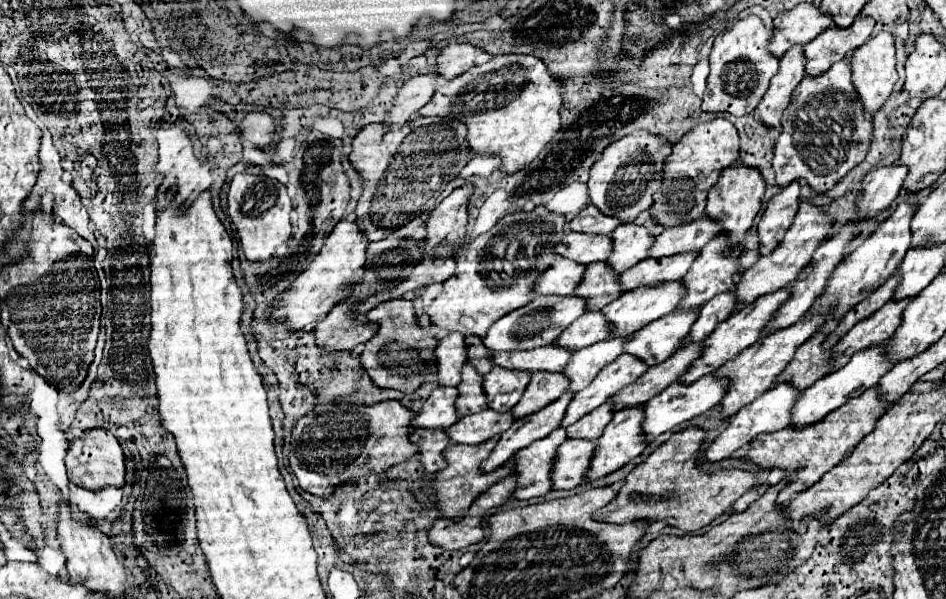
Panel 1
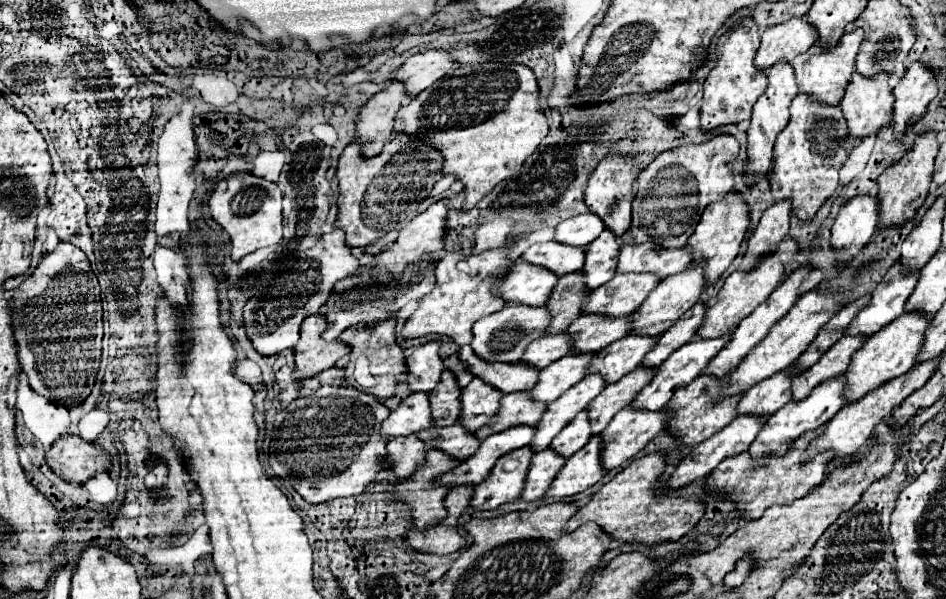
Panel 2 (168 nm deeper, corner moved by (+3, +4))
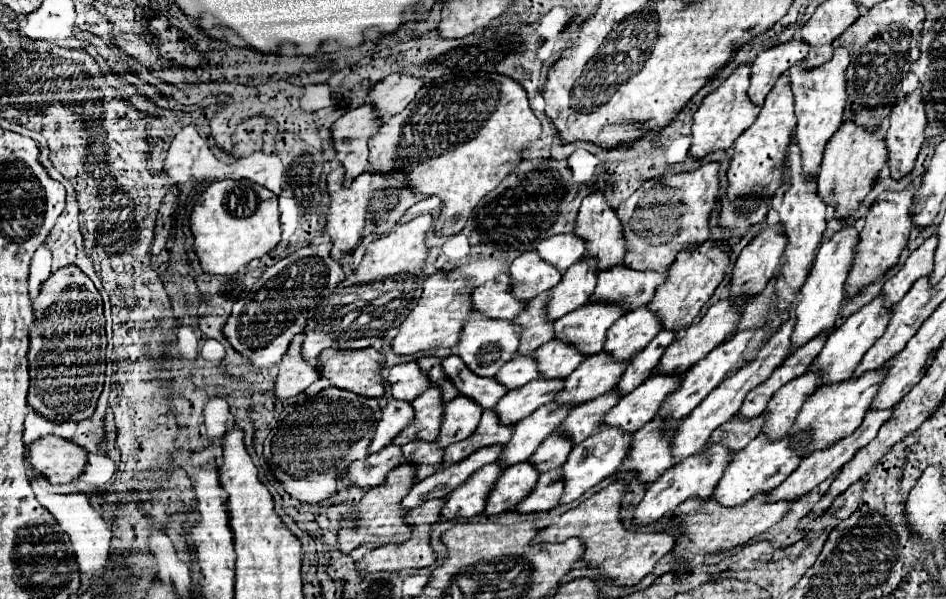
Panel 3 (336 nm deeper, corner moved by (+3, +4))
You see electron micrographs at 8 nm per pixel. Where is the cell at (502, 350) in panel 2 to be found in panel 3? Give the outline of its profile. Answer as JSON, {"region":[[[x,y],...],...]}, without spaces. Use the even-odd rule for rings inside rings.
{"region":[[[475,317],[475,319],[467,321],[467,325],[463,327],[461,341],[453,349],[453,353],[457,353],[459,357],[463,357],[465,365],[473,373],[483,375],[483,377],[493,377],[507,361],[511,361],[517,355],[521,331],[523,331],[523,327],[517,325],[515,321],[491,319],[491,317]]]}

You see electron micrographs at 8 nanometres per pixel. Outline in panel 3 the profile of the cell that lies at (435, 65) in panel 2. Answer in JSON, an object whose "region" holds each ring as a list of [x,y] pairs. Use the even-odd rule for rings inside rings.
{"region":[[[391,73],[371,89],[369,101],[383,119],[389,119],[407,107],[423,85],[425,81],[421,77],[409,73]]]}

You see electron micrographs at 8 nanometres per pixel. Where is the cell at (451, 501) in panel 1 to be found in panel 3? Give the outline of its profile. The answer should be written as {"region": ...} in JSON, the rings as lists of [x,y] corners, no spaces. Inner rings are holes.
{"region":[[[403,463],[387,475],[387,481],[383,485],[377,485],[363,495],[361,503],[357,505],[359,523],[343,523],[339,529],[339,547],[343,553],[351,553],[365,543],[379,547],[383,543],[403,543],[411,539],[411,525],[405,523],[409,511],[401,507],[401,501],[409,493],[411,485],[415,485],[415,473],[417,467],[413,463]]]}

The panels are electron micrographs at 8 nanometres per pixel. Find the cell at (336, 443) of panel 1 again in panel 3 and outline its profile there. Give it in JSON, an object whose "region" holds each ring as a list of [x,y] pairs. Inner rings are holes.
{"region":[[[327,387],[313,397],[299,395],[295,399],[287,399],[281,403],[283,407],[277,413],[275,425],[265,439],[265,461],[269,463],[275,479],[283,485],[283,489],[301,503],[319,503],[337,493],[337,481],[345,481],[347,467],[355,459],[367,457],[367,449],[371,437],[375,435],[377,423],[381,419],[381,407],[377,399],[367,399],[355,395],[351,391],[343,391],[339,387]]]}

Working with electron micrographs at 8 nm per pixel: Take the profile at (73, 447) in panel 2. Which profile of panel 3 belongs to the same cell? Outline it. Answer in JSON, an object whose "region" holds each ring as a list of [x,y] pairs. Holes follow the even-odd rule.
{"region":[[[47,435],[29,445],[29,461],[51,483],[71,483],[85,471],[87,451],[73,441]]]}

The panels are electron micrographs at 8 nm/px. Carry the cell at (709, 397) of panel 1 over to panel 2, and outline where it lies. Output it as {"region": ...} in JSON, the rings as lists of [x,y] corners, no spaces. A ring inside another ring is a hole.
{"region":[[[627,407],[619,411],[599,433],[603,469],[611,471],[635,457],[659,431],[663,431],[665,423],[665,409],[649,413]]]}

